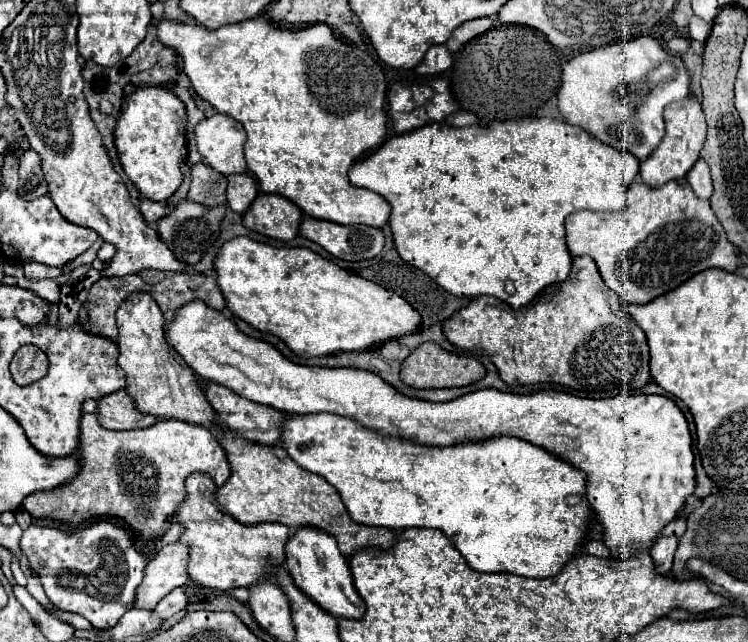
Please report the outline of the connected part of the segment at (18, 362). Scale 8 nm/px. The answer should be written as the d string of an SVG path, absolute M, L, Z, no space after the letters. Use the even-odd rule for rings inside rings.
M23 345L17 349L11 361L11 375L17 385L29 385L41 377L45 377L49 367L47 355L35 345Z

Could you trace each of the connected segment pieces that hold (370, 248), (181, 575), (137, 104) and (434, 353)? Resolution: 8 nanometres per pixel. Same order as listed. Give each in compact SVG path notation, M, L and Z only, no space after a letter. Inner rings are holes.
M303 217L299 233L319 243L333 257L345 261L363 261L379 255L385 245L381 229L365 225L339 225L323 219Z
M183 543L165 545L145 567L145 579L137 587L135 607L137 609L155 609L155 605L171 593L175 587L181 587L189 581L185 571L189 549Z
M141 87L127 99L115 127L115 145L127 177L151 201L167 203L183 183L181 165L187 157L187 109L163 87Z
M421 343L421 347L415 347L411 355L401 363L401 381L407 387L413 389L445 389L445 387L463 387L471 385L485 377L485 367L475 357L459 357L445 349L441 349L437 343Z

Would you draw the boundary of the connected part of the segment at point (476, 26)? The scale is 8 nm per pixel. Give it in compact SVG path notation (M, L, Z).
M479 17L479 19L473 19L473 21L465 21L463 25L459 25L453 35L449 37L449 41L445 43L449 47L449 51L455 51L459 49L461 45L465 45L469 39L489 31L495 27L495 19L493 17Z

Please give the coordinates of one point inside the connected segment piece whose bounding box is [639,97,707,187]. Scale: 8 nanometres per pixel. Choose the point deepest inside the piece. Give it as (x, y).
(686, 129)

